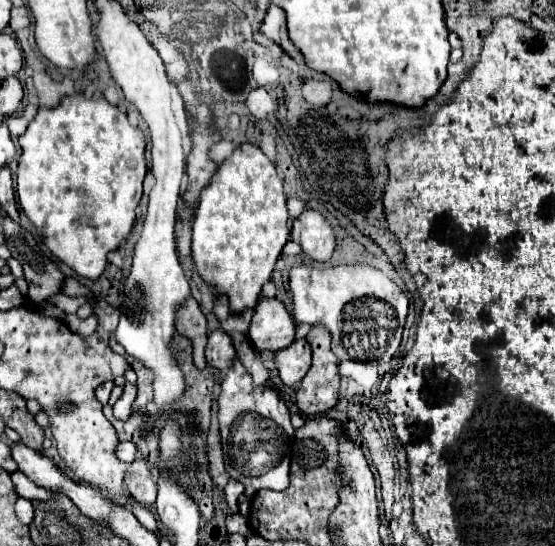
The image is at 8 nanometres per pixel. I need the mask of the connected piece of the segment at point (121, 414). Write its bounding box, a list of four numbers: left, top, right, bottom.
[112,384,137,421]

